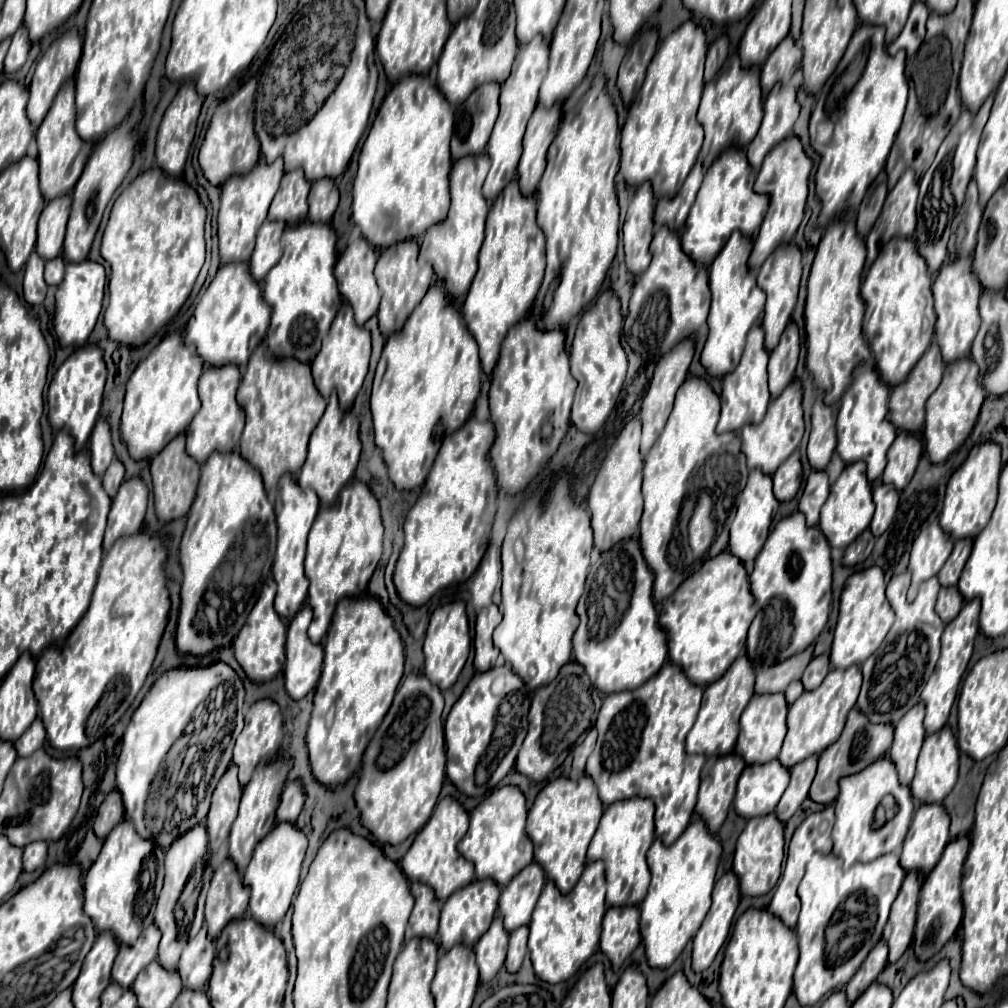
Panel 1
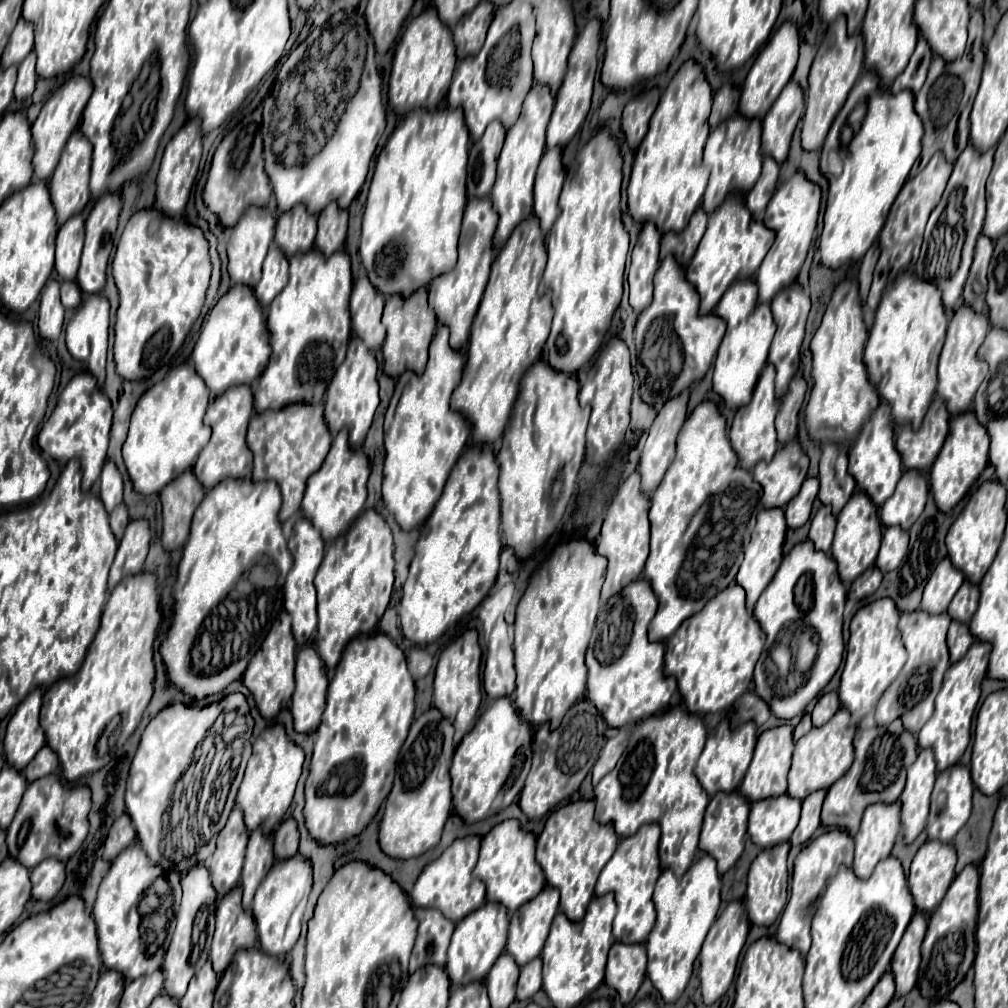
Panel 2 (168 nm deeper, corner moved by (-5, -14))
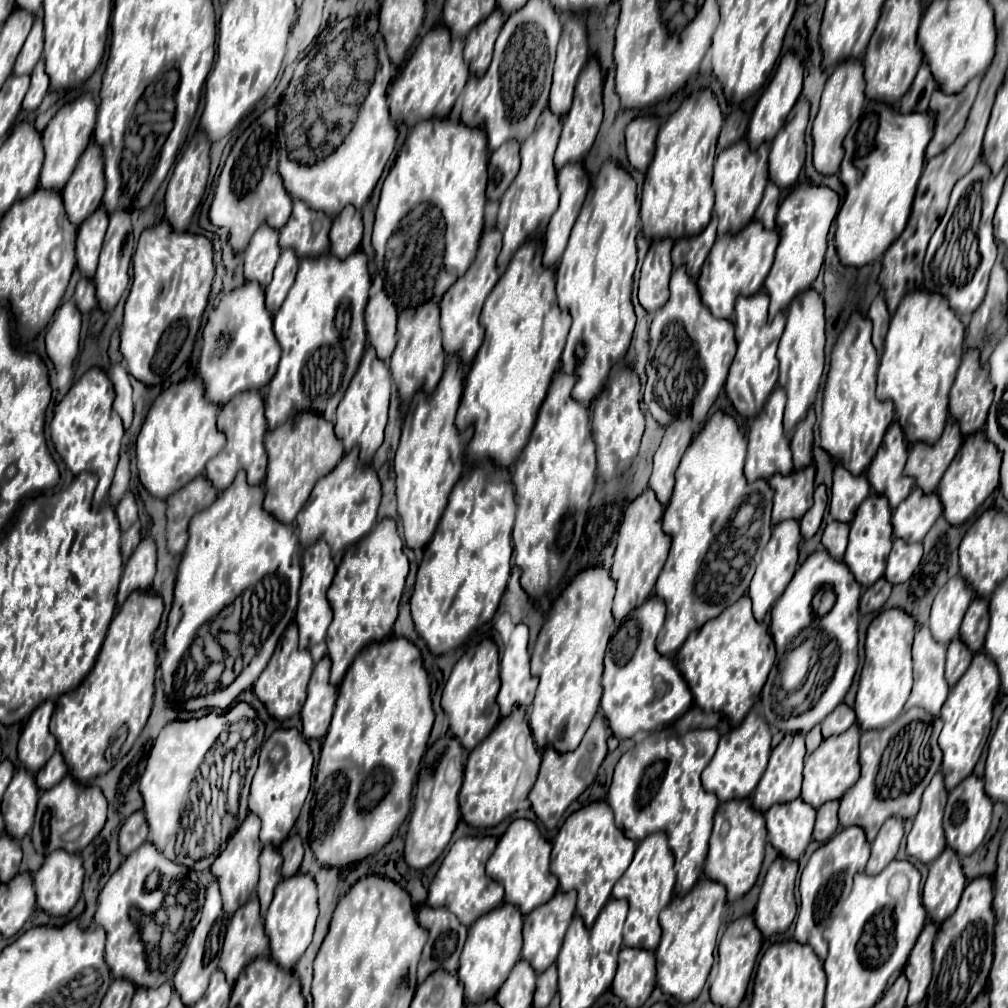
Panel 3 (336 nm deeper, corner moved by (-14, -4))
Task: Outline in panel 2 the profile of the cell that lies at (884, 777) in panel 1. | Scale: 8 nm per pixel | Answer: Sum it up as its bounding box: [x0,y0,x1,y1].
[855,804,901,878]

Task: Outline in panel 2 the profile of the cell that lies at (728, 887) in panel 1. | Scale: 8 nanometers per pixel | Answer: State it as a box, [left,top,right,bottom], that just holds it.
[699,902,749,1006]

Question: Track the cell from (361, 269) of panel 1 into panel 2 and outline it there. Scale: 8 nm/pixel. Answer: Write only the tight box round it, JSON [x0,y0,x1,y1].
[351,276,385,350]

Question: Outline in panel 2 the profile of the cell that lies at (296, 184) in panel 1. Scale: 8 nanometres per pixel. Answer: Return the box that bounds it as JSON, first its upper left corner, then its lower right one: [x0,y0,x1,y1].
[273,204,317,258]

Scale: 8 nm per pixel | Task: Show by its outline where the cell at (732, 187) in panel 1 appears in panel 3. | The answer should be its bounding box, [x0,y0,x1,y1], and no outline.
[698,218,780,318]

